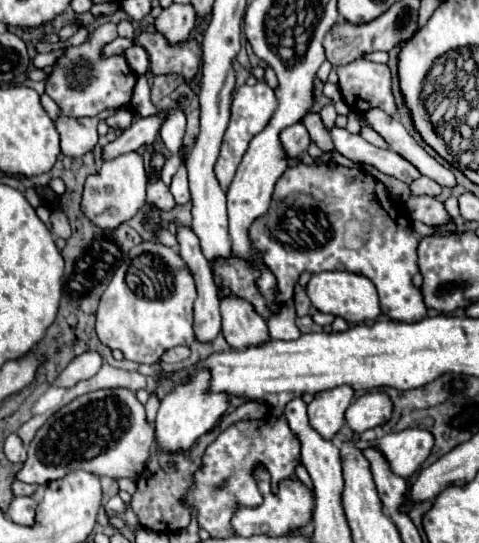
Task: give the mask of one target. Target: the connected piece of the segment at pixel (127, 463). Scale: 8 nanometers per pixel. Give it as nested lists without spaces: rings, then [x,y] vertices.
[[[124,388],[118,390],[98,390],[92,394],[84,394],[64,408],[60,408],[48,422],[36,432],[34,440],[28,446],[28,460],[24,468],[16,474],[18,480],[28,484],[48,484],[52,478],[62,478],[72,470],[88,470],[100,478],[108,476],[114,480],[120,478],[138,478],[146,466],[152,448],[152,424],[146,422],[144,406],[138,402],[136,394]]]

